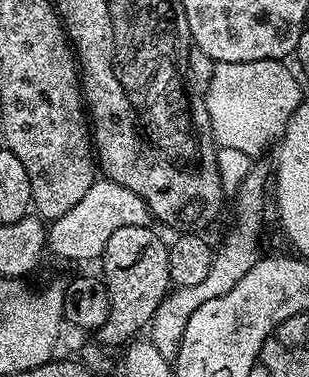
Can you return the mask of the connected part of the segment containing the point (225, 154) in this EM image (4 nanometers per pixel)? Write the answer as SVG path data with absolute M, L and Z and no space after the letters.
M231 147L218 148L215 158L219 174L221 175L224 196L235 194L235 201L239 206L235 209L235 226L228 231L220 243L219 249L214 250L211 258L209 275L197 287L172 288L166 299L157 307L155 317L149 326L149 340L157 351L168 359L174 359L179 350L181 335L185 335L185 323L189 323L189 315L201 307L201 303L209 303L209 299L217 299L217 295L225 295L225 291L233 291L237 282L249 272L265 256L264 250L259 250L259 228L263 225L263 217L255 204L263 197L263 188L273 179L273 165L267 159L255 159L245 155L243 151Z

